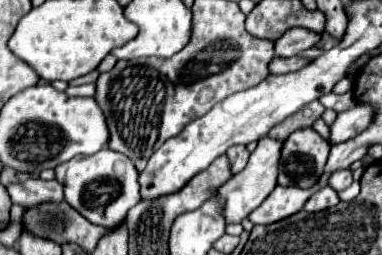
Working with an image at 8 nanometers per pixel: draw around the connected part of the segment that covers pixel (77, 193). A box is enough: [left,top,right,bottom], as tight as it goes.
[56,147,140,229]

